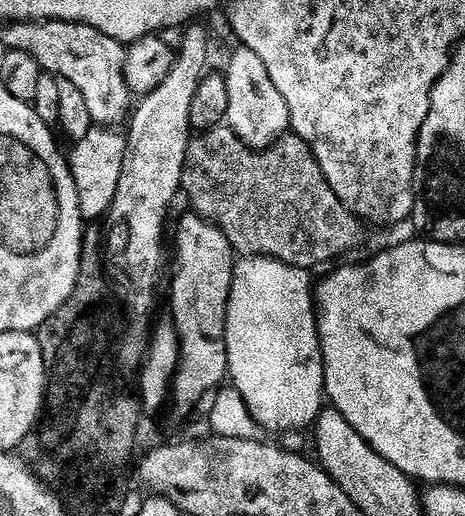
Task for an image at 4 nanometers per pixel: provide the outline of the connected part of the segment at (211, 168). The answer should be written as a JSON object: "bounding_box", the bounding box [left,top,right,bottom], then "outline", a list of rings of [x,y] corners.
{"bounding_box":[181,124,365,268],"outline":[[[226,124],[212,126],[210,130],[196,133],[191,141],[187,143],[181,190],[185,195],[185,198],[187,194],[188,200],[191,201],[190,209],[198,214],[199,217],[205,218],[208,222],[219,227],[219,231],[229,240],[232,251],[239,256],[272,258],[273,260],[284,262],[290,266],[312,268],[311,266],[319,266],[322,262],[327,262],[330,258],[337,257],[338,254],[347,254],[350,250],[357,249],[363,242],[363,229],[365,229],[364,223],[356,218],[354,214],[350,214],[350,212],[348,212],[341,204],[341,200],[337,200],[333,188],[329,188],[329,180],[325,180],[325,176],[321,172],[321,168],[313,156],[309,144],[305,144],[301,140],[301,136],[297,136],[293,132],[280,135],[276,142],[272,143],[272,145],[268,146],[265,150],[254,150],[252,146],[245,145],[245,143],[232,132],[230,126]]]}

